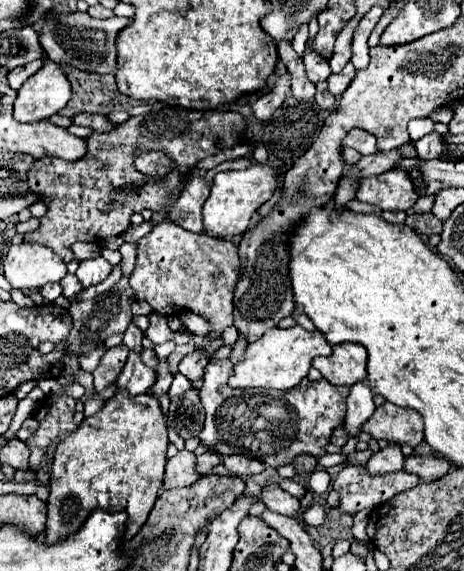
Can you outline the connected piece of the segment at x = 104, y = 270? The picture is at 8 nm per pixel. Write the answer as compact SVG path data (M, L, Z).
M97 257L97 259L81 261L75 275L79 277L83 287L91 287L91 285L97 285L97 283L105 281L111 275L111 271L113 271L111 263L107 259L103 259L103 257Z

